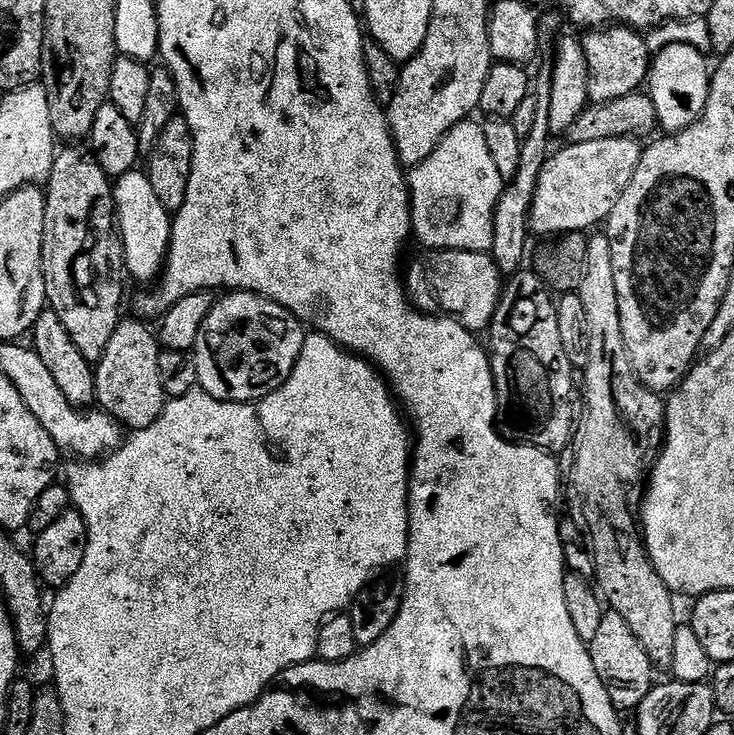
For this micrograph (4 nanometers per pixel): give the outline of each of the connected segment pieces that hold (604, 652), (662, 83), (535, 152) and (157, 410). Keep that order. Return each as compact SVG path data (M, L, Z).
M605 611L594 638L588 644L588 653L594 662L594 670L598 670L598 678L602 678L602 686L606 686L606 694L610 694L612 705L618 710L639 708L642 698L646 698L646 694L650 694L654 686L654 666L646 650L642 650L642 642L634 638L634 630L630 630L630 625L624 621L622 614Z
M686 44L666 45L664 49L651 57L646 92L654 102L657 125L661 129L664 128L665 133L671 134L686 130L690 126L694 126L702 118L702 114L706 110L710 86L712 85L712 72L710 71L710 64L708 68L707 58L708 56L703 51Z
M541 102L538 106L534 127L530 129L530 134L522 137L521 164L518 165L518 174L507 181L504 185L504 192L500 195L498 206L494 210L494 242L490 255L496 259L496 265L504 274L515 274L521 271L524 255L528 252L528 215L530 206L534 202L534 190L538 190L538 176L542 174L542 166L546 166L550 155L548 143L554 140L550 130L550 106L547 102Z
M121 319L110 334L106 354L94 365L96 370L95 403L109 416L113 416L125 429L135 430L150 426L162 414L166 397L162 390L162 374L158 374L161 354L157 333L147 328L145 321Z

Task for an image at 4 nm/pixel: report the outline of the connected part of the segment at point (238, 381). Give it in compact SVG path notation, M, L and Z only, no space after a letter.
M229 291L213 303L194 349L199 387L215 400L251 404L274 394L302 354L305 325L282 306L253 292Z

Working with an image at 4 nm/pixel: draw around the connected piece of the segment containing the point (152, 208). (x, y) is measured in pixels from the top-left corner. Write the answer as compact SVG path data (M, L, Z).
M133 170L115 177L112 193L116 203L116 227L120 230L120 241L124 247L124 263L129 277L136 280L155 281L161 275L164 261L168 258L168 247L172 237L173 217L162 206L154 186L150 186L147 171Z

